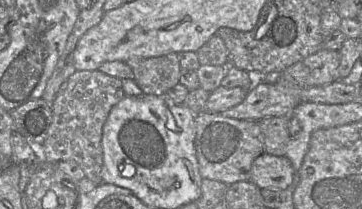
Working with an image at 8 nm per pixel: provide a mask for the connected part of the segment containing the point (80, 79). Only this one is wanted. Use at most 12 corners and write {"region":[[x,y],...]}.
{"region":[[76,71],[61,86],[39,149],[102,182],[103,126],[120,78]]}

